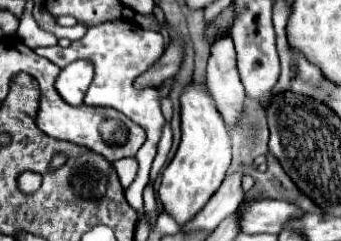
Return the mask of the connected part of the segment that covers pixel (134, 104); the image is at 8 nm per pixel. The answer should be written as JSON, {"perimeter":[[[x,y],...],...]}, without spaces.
{"perimeter":[[[119,20],[115,24],[101,24],[101,26],[95,26],[95,28],[89,28],[87,34],[81,40],[71,42],[69,48],[51,46],[51,48],[35,48],[35,52],[41,52],[41,56],[51,60],[59,68],[65,68],[75,60],[91,62],[95,74],[83,102],[89,104],[89,106],[115,108],[115,110],[123,112],[127,118],[131,118],[137,126],[141,126],[147,132],[147,140],[139,148],[139,152],[135,156],[135,160],[139,162],[137,176],[135,176],[131,188],[127,188],[127,192],[125,192],[127,202],[139,212],[139,222],[141,222],[143,220],[143,206],[141,206],[143,204],[143,188],[147,186],[147,180],[149,180],[149,168],[151,168],[151,162],[153,162],[155,152],[157,152],[157,144],[159,144],[159,138],[161,138],[161,130],[165,126],[165,118],[161,114],[161,104],[159,104],[161,96],[159,96],[159,92],[153,90],[153,88],[135,90],[133,80],[141,72],[145,72],[163,54],[163,38],[161,38],[161,34],[143,30],[141,26],[137,26],[137,24],[129,22],[129,20]]]}

